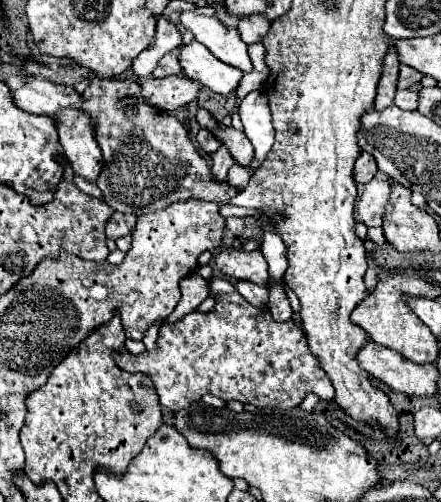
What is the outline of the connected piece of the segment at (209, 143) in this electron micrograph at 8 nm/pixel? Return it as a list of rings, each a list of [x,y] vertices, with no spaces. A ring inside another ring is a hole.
[[[200,130],[198,136],[196,136],[196,140],[198,140],[200,148],[202,148],[204,152],[208,152],[208,154],[216,152],[218,146],[220,146],[220,144],[218,144],[218,138],[214,138],[214,134],[210,134],[210,130]]]

